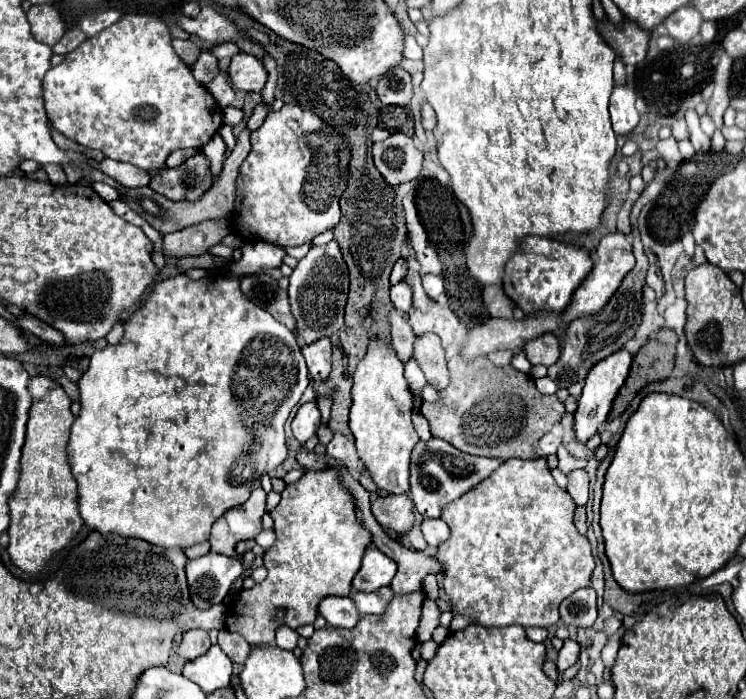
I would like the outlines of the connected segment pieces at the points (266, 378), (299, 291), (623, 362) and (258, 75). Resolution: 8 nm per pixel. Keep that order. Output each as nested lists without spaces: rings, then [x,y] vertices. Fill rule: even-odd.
[[[178,274],[178,276],[172,276],[172,278],[166,278],[162,282],[156,282],[152,292],[148,294],[148,298],[142,302],[142,306],[124,322],[124,336],[122,340],[116,344],[116,346],[106,346],[104,350],[96,350],[92,354],[92,360],[90,360],[90,368],[88,372],[84,372],[84,376],[80,378],[78,382],[78,388],[80,388],[80,416],[74,420],[72,424],[72,434],[70,434],[70,444],[68,444],[68,454],[70,454],[70,464],[72,464],[72,474],[78,482],[78,506],[80,506],[80,516],[84,518],[84,524],[90,526],[90,530],[98,530],[102,534],[120,534],[120,536],[132,536],[132,538],[140,538],[140,540],[146,540],[150,544],[158,544],[158,546],[164,546],[164,548],[188,548],[192,544],[198,544],[198,542],[204,542],[208,540],[210,536],[210,528],[212,524],[224,514],[228,512],[230,508],[236,508],[240,504],[244,504],[244,500],[250,498],[250,492],[254,488],[260,488],[260,478],[272,470],[276,470],[284,460],[286,460],[286,438],[284,438],[284,424],[292,412],[292,408],[298,406],[304,390],[308,388],[310,380],[308,380],[308,368],[306,368],[306,362],[304,362],[304,356],[300,352],[300,346],[296,344],[296,336],[284,326],[280,324],[278,320],[274,320],[268,312],[264,312],[262,308],[256,308],[242,292],[240,292],[240,278],[232,278],[232,276],[220,276],[220,274],[210,274],[206,278],[200,278],[200,280],[190,280],[186,274]]]
[[[336,240],[324,246],[312,246],[310,252],[300,260],[296,270],[290,276],[290,306],[298,324],[298,336],[310,344],[322,336],[332,336],[344,324],[344,306],[348,298],[348,268],[342,260],[340,246]]]
[[[618,350],[612,356],[608,356],[606,360],[600,360],[596,366],[590,368],[588,376],[586,376],[586,384],[582,390],[582,396],[578,400],[578,410],[574,414],[574,432],[576,432],[576,440],[586,444],[592,436],[596,436],[600,432],[600,426],[608,420],[608,414],[612,410],[612,402],[618,394],[618,390],[622,388],[628,370],[632,364],[632,356],[626,350]]]
[[[240,52],[232,58],[228,68],[232,86],[244,92],[260,92],[266,84],[266,70],[262,62],[246,52]]]

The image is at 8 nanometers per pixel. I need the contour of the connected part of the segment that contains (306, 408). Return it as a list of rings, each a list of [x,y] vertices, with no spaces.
[[[308,402],[308,404],[302,404],[292,420],[292,432],[294,432],[294,438],[304,444],[306,440],[310,440],[316,430],[320,428],[320,410],[316,406],[316,402]]]

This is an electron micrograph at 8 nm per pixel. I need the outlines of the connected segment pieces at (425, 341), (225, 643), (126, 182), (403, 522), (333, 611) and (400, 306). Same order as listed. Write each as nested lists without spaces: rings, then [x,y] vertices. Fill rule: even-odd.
[[[426,332],[426,334],[418,336],[414,342],[412,358],[422,368],[430,386],[434,386],[436,390],[442,390],[448,386],[448,368],[446,368],[444,348],[436,334]]]
[[[228,630],[218,632],[218,646],[236,664],[244,664],[246,656],[250,654],[250,644],[240,634],[232,634]]]
[[[110,158],[102,160],[98,168],[126,188],[140,188],[150,182],[150,174],[144,172],[142,168],[136,168],[132,164],[124,164],[124,162],[116,162]]]
[[[378,494],[372,500],[372,514],[382,528],[390,528],[398,534],[404,534],[412,528],[412,502],[406,494],[384,496]]]
[[[326,596],[320,606],[318,612],[322,618],[326,618],[328,626],[334,628],[352,628],[358,620],[360,614],[354,606],[354,602],[350,600],[350,596]]]
[[[404,280],[390,288],[390,298],[398,312],[406,312],[412,308],[412,288],[408,288],[408,284],[404,284]]]

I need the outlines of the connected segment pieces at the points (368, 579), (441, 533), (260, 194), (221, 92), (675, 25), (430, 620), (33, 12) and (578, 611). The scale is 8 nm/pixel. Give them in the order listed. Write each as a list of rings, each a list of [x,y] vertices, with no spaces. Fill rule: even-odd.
[[[368,546],[362,558],[362,568],[354,576],[352,586],[360,592],[372,592],[382,586],[390,586],[396,574],[396,562],[384,556],[378,548]]]
[[[426,518],[422,522],[422,534],[424,534],[424,540],[428,542],[428,546],[436,548],[438,544],[442,544],[450,536],[450,530],[448,530],[448,524],[444,520]]]
[[[284,104],[252,132],[252,150],[236,178],[236,232],[278,246],[300,246],[332,230],[340,220],[338,200],[346,188],[350,150],[314,112]]]
[[[220,70],[220,72],[214,76],[214,80],[210,80],[210,82],[206,84],[206,90],[212,94],[212,98],[220,104],[222,110],[228,108],[228,106],[232,104],[232,100],[234,100],[234,90],[232,90],[232,86],[228,84],[228,74],[226,74],[226,70]]]
[[[692,6],[678,8],[674,14],[670,14],[662,22],[662,26],[668,32],[668,36],[674,38],[680,44],[688,44],[700,32],[700,24],[702,24],[702,16]]]
[[[425,599],[422,604],[420,622],[416,631],[418,641],[426,642],[432,639],[432,632],[438,626],[438,618],[440,618],[440,610],[438,610],[436,602],[431,599]]]
[[[54,4],[32,6],[28,12],[28,22],[34,38],[50,46],[54,46],[66,32],[66,26],[62,26],[62,14]]]
[[[582,588],[560,604],[560,622],[564,626],[590,628],[596,622],[596,592]]]

